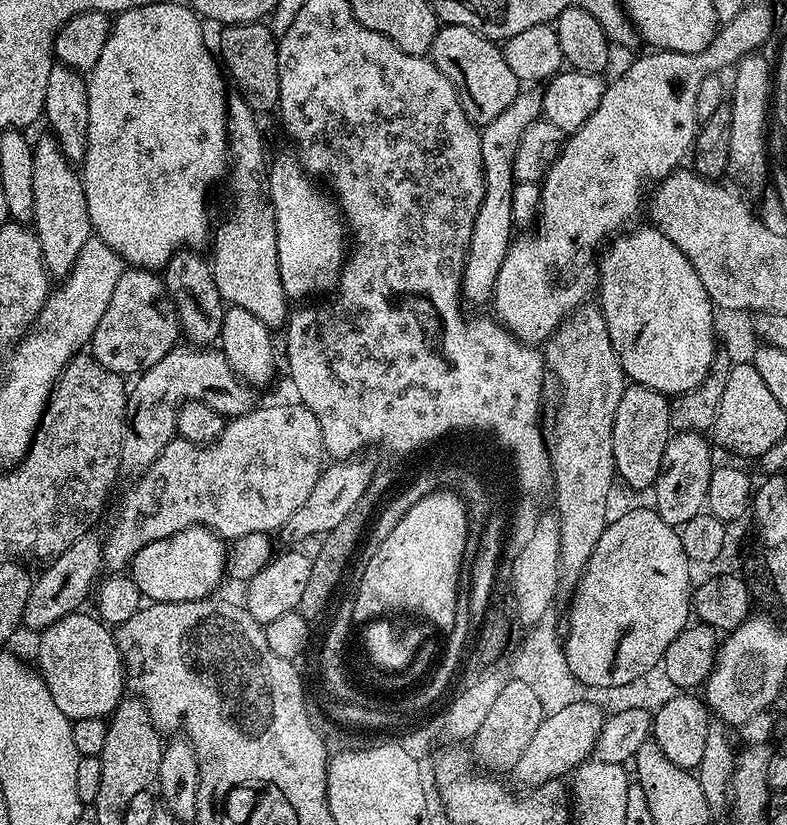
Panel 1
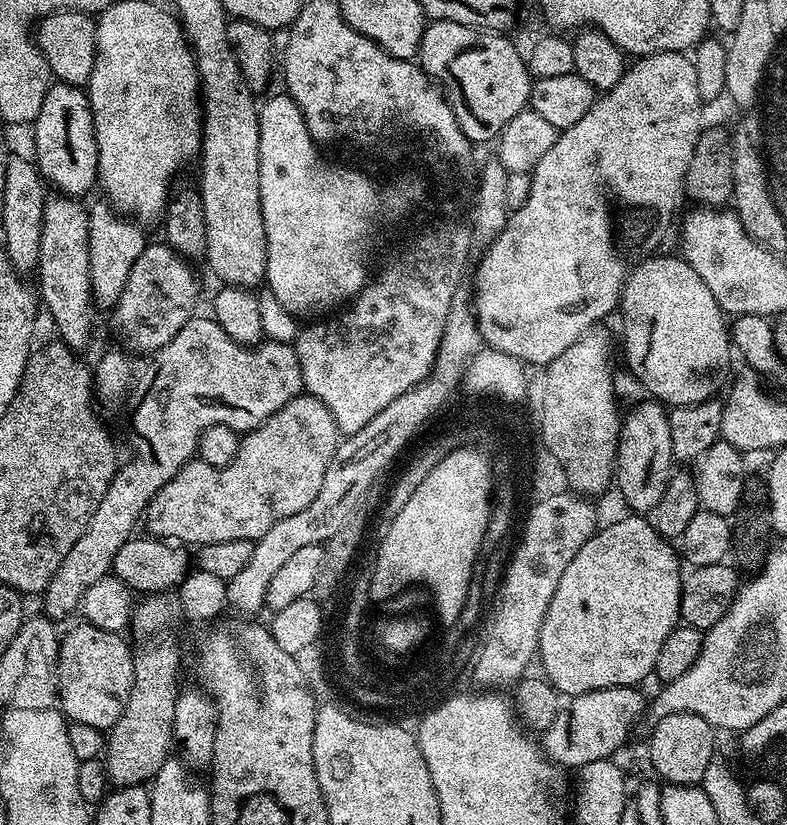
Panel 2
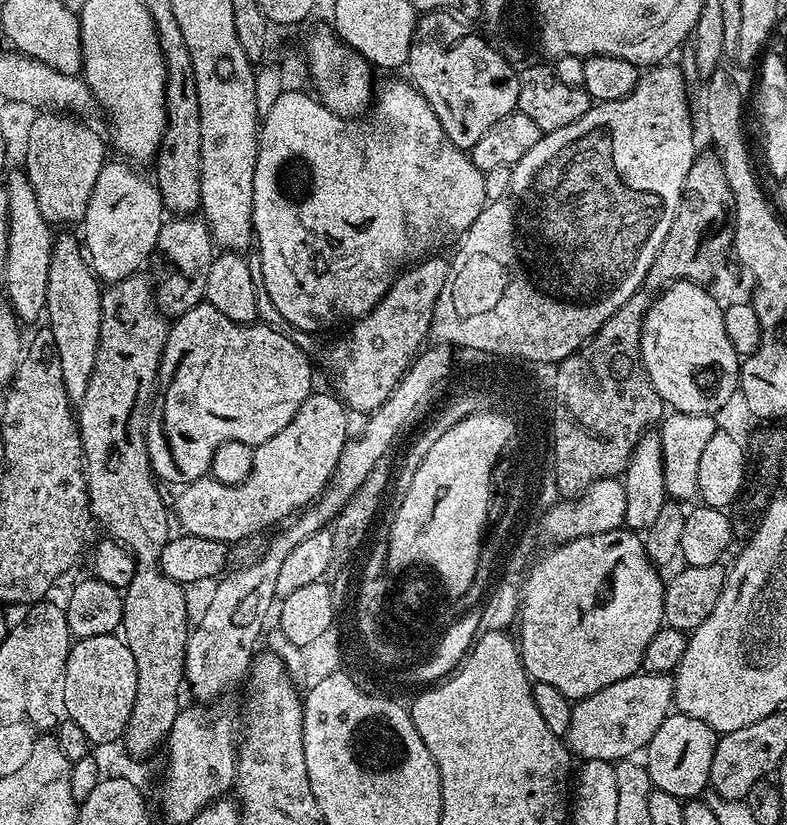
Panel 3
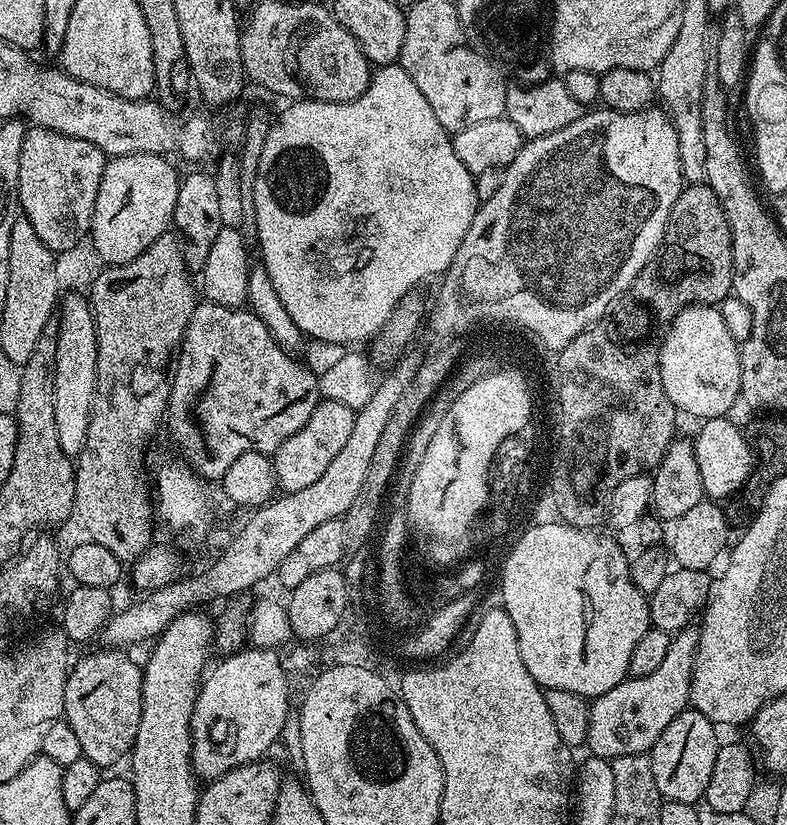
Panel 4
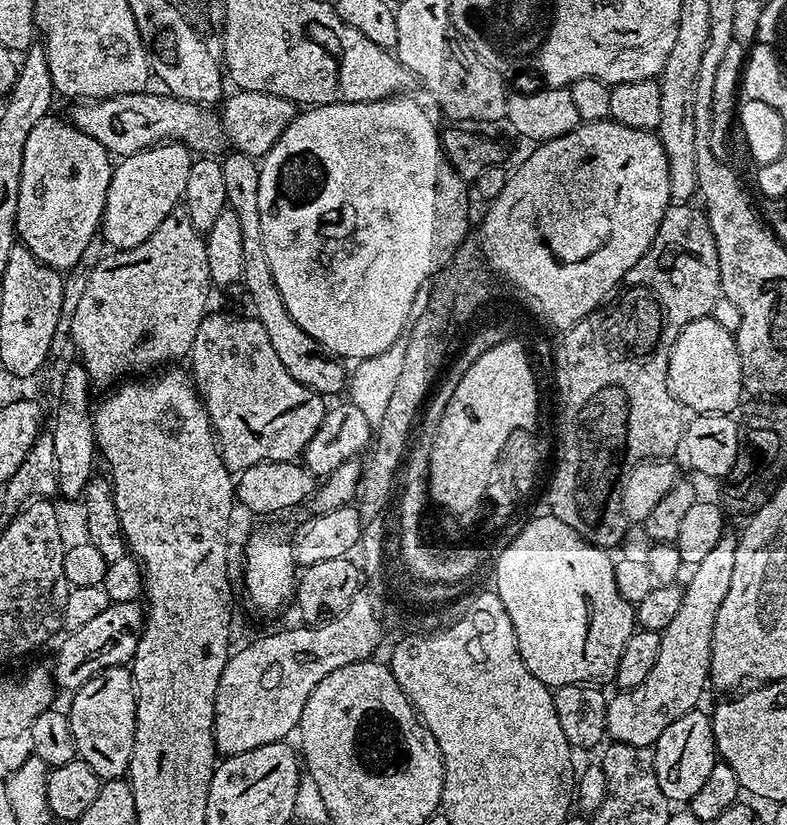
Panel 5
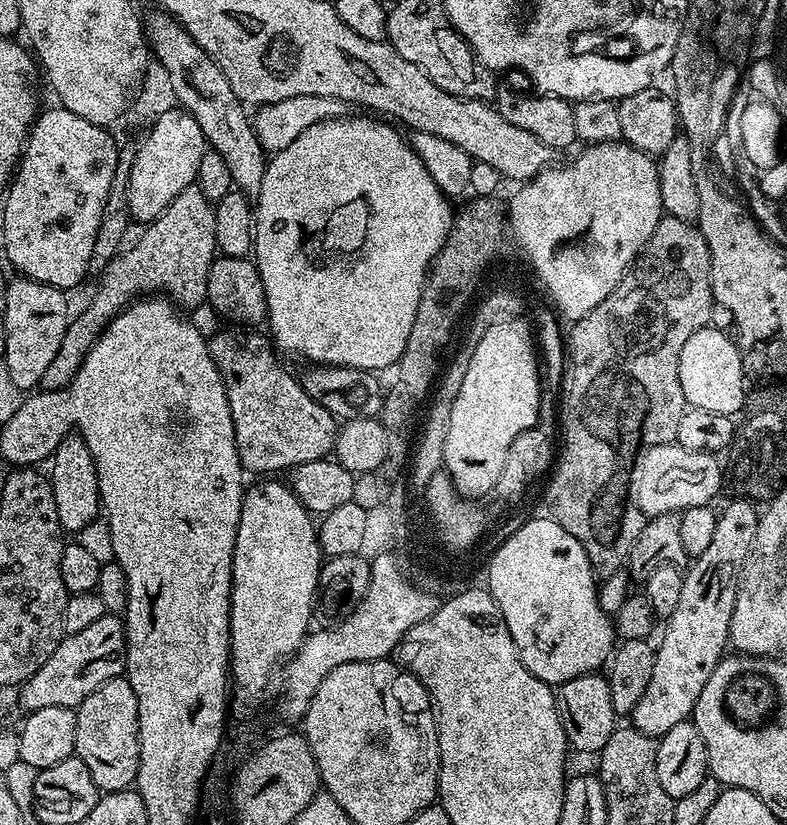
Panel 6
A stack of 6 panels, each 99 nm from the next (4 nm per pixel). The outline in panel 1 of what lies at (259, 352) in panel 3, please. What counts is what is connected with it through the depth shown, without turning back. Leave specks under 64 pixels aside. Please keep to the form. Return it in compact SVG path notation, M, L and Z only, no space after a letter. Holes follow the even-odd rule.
M177 346L172 348L162 362L135 377L128 394L126 422L122 438L120 471L126 477L139 477L166 450L171 440L177 439L176 423L181 408L189 400L200 400L218 410L225 418L251 412L253 389L234 374L224 353L212 346ZM92 530L84 532L82 538L78 538L78 542L70 546L70 550L66 550L66 554L51 561L45 567L48 569L40 577L37 575L33 579L24 607L22 624L25 629L28 627L33 634L39 634L71 612L81 611L85 607L84 599L93 595L94 585L101 579L104 568L104 541L94 533Z

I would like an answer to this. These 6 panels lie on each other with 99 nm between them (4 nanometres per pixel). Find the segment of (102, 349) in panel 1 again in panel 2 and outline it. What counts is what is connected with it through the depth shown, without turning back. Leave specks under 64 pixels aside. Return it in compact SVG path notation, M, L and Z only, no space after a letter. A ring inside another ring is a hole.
M167 242L159 243L145 243L142 254L134 258L134 266L130 266L130 278L126 278L126 290L122 290L122 298L118 298L111 313L116 332L120 335L119 343L133 353L156 353L166 346L166 342L170 342L170 338L174 338L174 334L178 334L178 330L182 330L182 326L186 326L188 320L193 319L197 311L200 284L196 281L195 270Z

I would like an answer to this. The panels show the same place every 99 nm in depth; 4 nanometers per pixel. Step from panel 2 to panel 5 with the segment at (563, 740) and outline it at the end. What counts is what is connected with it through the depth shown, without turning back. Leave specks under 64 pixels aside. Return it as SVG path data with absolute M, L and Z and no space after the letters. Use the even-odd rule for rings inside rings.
M724 535L718 546L714 546L714 550L710 550L710 554L706 554L706 558L702 558L702 562L691 569L692 577L688 584L683 585L682 606L678 606L674 622L670 622L670 626L666 626L660 633L658 662L654 662L654 670L650 670L642 686L617 691L617 696L608 700L606 736L609 741L652 748L662 730L670 726L670 722L678 722L682 714L693 711L699 705L696 703L704 687L707 689L710 684L708 667L714 618L718 618L718 606L722 606L726 590L730 590L736 541L735 535Z

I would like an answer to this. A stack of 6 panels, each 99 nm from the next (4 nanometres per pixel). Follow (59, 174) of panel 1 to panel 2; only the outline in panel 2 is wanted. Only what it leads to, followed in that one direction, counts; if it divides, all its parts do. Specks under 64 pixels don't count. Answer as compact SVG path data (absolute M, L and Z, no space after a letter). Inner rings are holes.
M52 194L44 201L42 214L42 247L38 249L38 266L35 275L40 276L38 296L48 307L52 320L56 323L55 335L63 340L67 348L81 350L92 340L92 312L94 301L92 287L90 286L90 221L88 221L88 208L79 199L63 194Z

